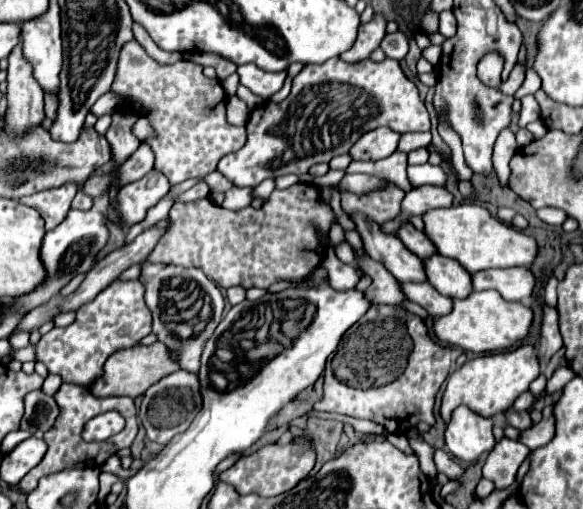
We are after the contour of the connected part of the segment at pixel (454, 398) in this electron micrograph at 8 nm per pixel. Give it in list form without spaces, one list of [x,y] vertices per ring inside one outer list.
[[[522,345],[514,351],[482,355],[472,361],[466,361],[460,369],[456,369],[446,383],[446,391],[442,397],[440,415],[448,423],[452,411],[458,405],[468,405],[474,413],[494,417],[496,413],[506,411],[520,393],[528,391],[530,383],[540,375],[540,363],[536,357],[534,345]]]

